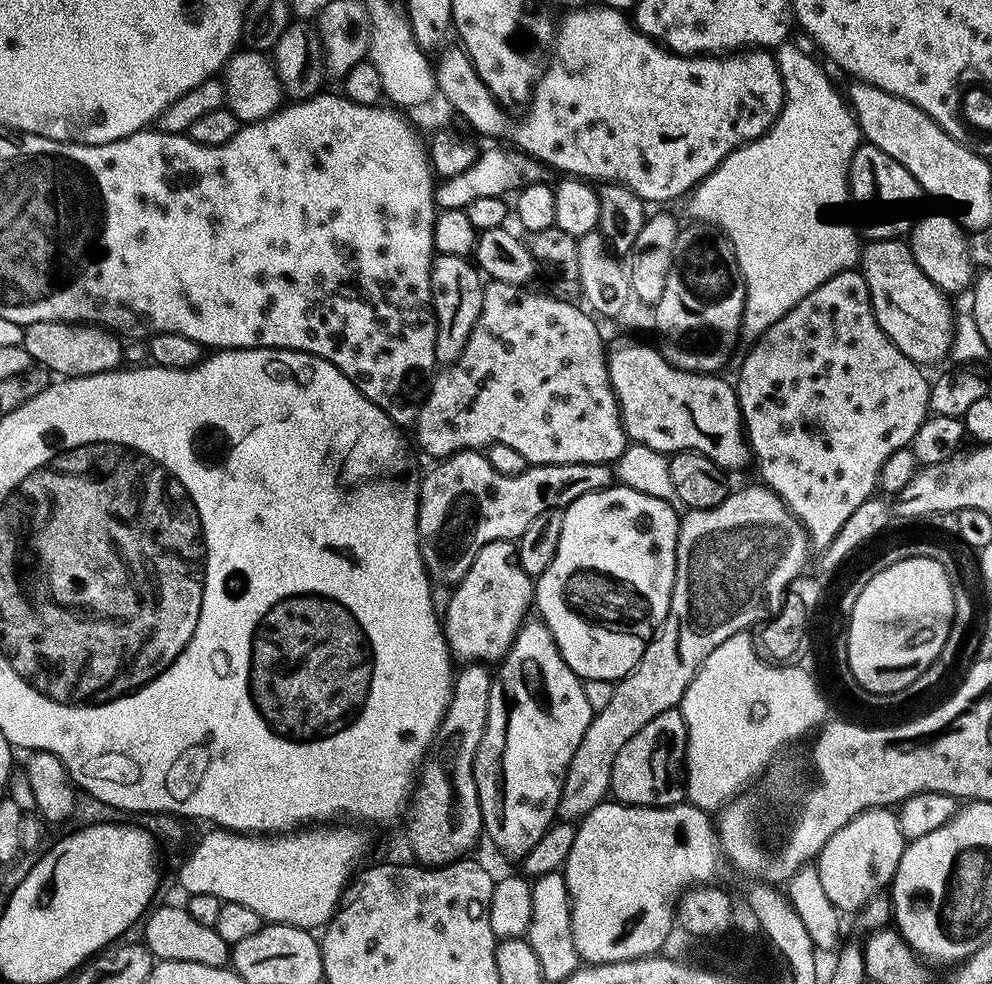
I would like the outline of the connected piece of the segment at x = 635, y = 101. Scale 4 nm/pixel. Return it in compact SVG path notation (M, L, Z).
M585 6L583 8L574 8L567 13L568 16L564 21L559 21L556 30L556 39L550 49L550 59L547 61L546 67L541 71L539 80L536 81L532 89L532 98L528 101L526 107L523 109L524 117L517 122L512 128L512 140L517 149L523 152L525 156L532 157L533 160L540 161L541 165L547 166L548 164L552 168L557 168L560 174L567 174L572 178L583 178L588 182L603 182L606 184L621 184L623 188L628 188L635 196L642 201L651 202L653 200L656 206L660 206L663 200L676 200L687 197L691 193L692 189L700 183L704 177L709 176L715 168L723 162L729 154L736 148L742 147L744 144L748 144L751 140L756 140L762 134L766 134L770 130L770 126L778 118L778 114L782 110L784 105L784 79L782 74L778 70L778 62L775 55L771 51L765 50L761 47L749 47L747 50L741 51L739 54L705 54L705 55L680 55L677 52L669 51L668 48L661 43L657 43L656 40L649 37L646 33L641 32L633 23L631 19L628 20L623 11L618 8L605 8L603 6L597 6L597 8L591 8L591 6Z

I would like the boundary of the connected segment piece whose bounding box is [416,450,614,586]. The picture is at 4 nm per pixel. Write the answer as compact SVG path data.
M465 450L462 452L455 452L452 456L445 456L436 464L428 473L425 474L424 480L419 481L418 484L418 499L416 501L416 532L420 536L418 538L418 546L420 547L420 558L424 563L424 571L428 575L429 581L433 585L439 586L439 584L448 584L447 586L455 586L459 584L460 579L466 574L466 570L470 570L470 562L474 562L474 558L478 554L478 550L482 550L482 546L486 546L490 542L498 542L499 540L510 540L516 542L523 531L526 530L526 526L529 526L530 522L534 518L538 517L538 514L542 514L543 511L550 511L552 509L565 509L570 502L574 502L578 498L582 498L582 494L590 494L591 492L597 492L603 488L611 488L614 484L614 468L612 464L599 464L598 462L574 462L573 464L534 464L528 466L524 472L520 474L514 474L513 476L507 476L506 474L500 474L497 470L494 470L490 462L487 460L485 453L480 450Z

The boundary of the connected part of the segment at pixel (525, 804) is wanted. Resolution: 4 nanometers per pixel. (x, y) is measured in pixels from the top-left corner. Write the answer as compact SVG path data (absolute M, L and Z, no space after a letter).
M528 618L521 624L514 642L508 647L508 653L503 660L499 661L491 679L488 721L485 724L485 733L482 734L481 745L478 746L477 750L476 764L473 767L473 773L476 776L477 794L480 799L483 835L485 837L489 836L492 839L493 846L501 848L506 855L523 858L530 850L530 846L534 846L534 842L538 842L538 838L542 838L542 834L546 834L546 830L552 827L557 819L560 795L562 794L562 786L568 773L568 767L574 758L574 750L578 750L578 746L582 742L582 734L586 734L586 730L590 726L594 713L590 702L586 702L584 681L574 674L574 670L570 670L570 666L566 666L550 630L544 625L544 621L539 618Z

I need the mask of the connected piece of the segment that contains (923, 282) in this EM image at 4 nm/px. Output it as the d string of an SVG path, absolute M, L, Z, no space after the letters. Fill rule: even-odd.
M903 239L895 240L873 240L863 245L858 261L859 271L864 273L866 286L870 290L870 302L874 310L874 318L878 326L910 358L915 364L927 366L935 360L947 357L952 351L952 329L954 327L954 311L948 305L949 297L918 266L918 262L912 257L912 249Z

